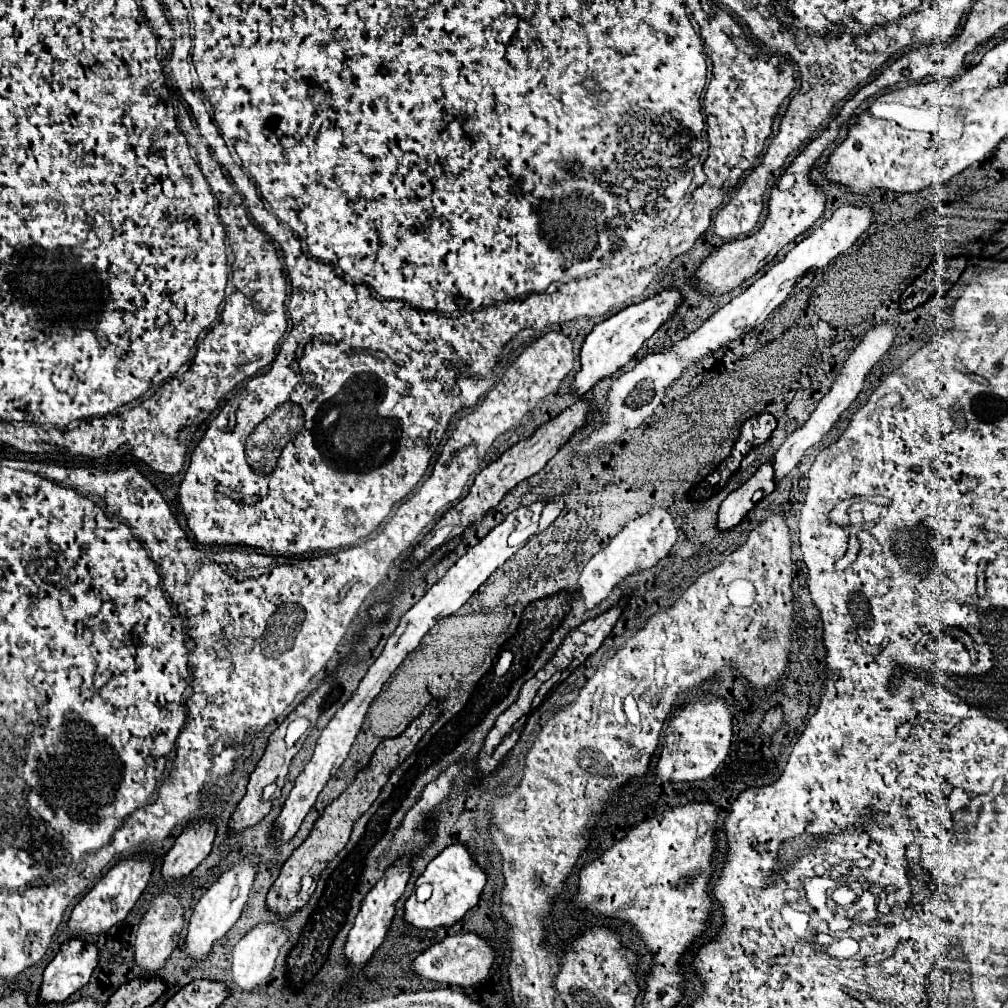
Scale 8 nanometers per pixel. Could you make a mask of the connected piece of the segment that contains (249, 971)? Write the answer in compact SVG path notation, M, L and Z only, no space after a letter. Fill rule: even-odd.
M275 922L257 924L247 932L233 948L233 982L241 990L261 984L273 972L277 954L287 938L289 930Z

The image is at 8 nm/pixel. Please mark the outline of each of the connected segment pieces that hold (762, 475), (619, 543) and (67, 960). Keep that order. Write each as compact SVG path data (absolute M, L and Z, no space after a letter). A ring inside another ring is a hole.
M763 464L753 478L749 478L739 490L731 492L723 504L719 506L719 522L717 530L719 532L729 532L731 528L739 526L741 520L747 516L747 512L763 500L767 494L775 490L775 480L773 480L773 468L771 464Z
M659 506L651 508L651 512L647 512L645 516L631 520L611 540L611 544L605 550L601 550L599 554L595 554L587 562L587 566L583 568L583 574L579 578L579 592L583 598L585 612L597 608L603 600L607 600L609 594L613 592L613 588L619 586L623 580L627 580L631 574L641 572L641 570L649 570L659 560L667 558L675 540L677 540L677 528L673 524L673 518L665 510L661 510Z
M73 938L61 944L59 954L43 972L39 992L41 1002L65 1002L73 992L81 990L99 962L99 948Z

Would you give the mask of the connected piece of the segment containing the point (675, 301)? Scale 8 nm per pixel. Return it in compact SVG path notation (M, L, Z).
M667 288L663 290L661 294L649 298L649 300L643 300L639 304L633 304L625 310L621 310L619 314L599 322L593 332L585 338L585 344L581 348L581 370L575 374L573 382L571 382L571 392L581 398L585 396L589 390L593 390L593 386L611 376L613 372L621 370L627 362L631 362L637 354L637 350L641 348L641 344L651 338L657 328L673 316L675 308L681 304L681 294L675 290L675 288Z

